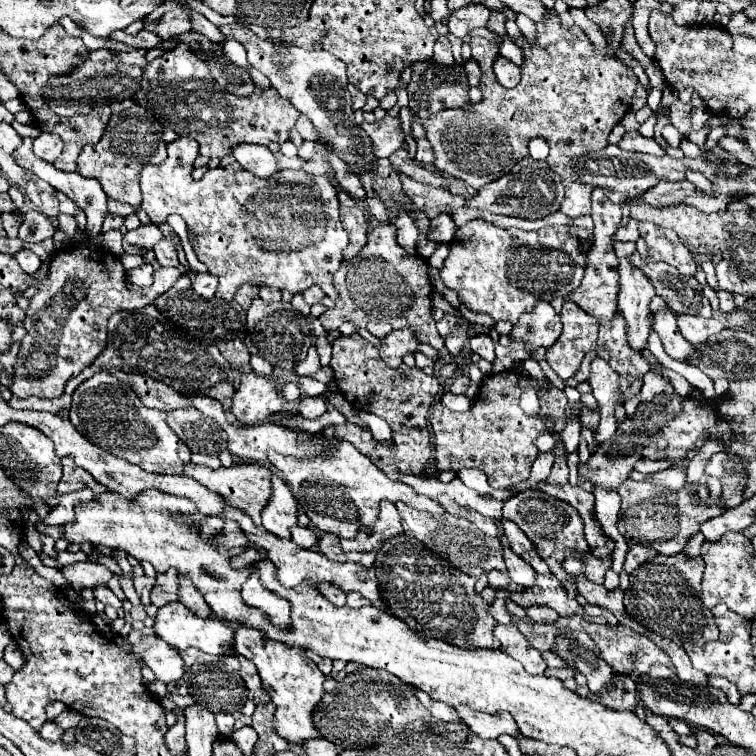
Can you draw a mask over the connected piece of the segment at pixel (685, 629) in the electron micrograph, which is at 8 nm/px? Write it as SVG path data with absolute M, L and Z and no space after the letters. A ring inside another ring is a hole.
M659 554L629 574L629 588L625 590L623 598L625 612L647 630L673 640L677 646L683 646L687 642L703 646L707 642L719 640L719 630L713 622L713 614L709 608L705 608L699 596L701 576L703 560L685 558L683 554Z

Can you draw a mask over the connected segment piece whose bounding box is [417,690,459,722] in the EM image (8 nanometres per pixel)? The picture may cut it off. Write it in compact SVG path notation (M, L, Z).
M417 690L417 698L421 700L421 704L437 718L437 720L445 720L445 722L457 722L459 716L453 714L453 708L447 706L447 704L441 704L441 702L435 702L433 698L429 698L425 692Z

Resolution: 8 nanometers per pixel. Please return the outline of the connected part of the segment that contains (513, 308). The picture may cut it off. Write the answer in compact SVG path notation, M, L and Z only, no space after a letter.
M471 220L457 228L455 240L451 242L451 254L441 268L441 280L447 288L457 292L459 302L465 304L471 312L483 312L493 320L509 320L511 324L517 324L519 318L527 312L533 312L539 302L551 302L558 296L567 298L581 284L585 262L587 250L581 248L581 238L573 236L569 226L547 226L525 232L519 228L497 228L483 220Z

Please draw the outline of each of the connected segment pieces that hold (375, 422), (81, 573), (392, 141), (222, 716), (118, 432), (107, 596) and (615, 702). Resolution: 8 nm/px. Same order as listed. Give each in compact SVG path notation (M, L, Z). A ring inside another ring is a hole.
M359 410L357 416L359 416L359 420L363 420L367 424L367 428L371 430L375 440L379 440L379 442L389 442L391 440L391 428L383 418L379 418L375 414L369 414L365 410Z
M73 562L69 566L59 568L69 584L81 584L85 588L93 588L97 582L109 582L111 572L103 564L95 562Z
M385 116L383 120L375 120L371 124L363 126L369 134L369 138L375 144L375 156L379 158L389 158L395 150L403 146L403 126L399 116Z
M219 712L215 714L215 721L220 734L229 737L233 733L235 719L230 713Z
M97 372L73 392L69 420L91 444L141 466L147 472L181 474L183 464L191 458L191 450L169 428L167 412L147 408L141 398L131 392L129 384L107 372Z
M97 584L97 586L93 588L93 594L95 594L95 598L97 598L99 602L103 602L103 604L109 604L109 606L115 606L115 608L121 608L121 606L123 606L121 600L107 588L107 584Z
M619 674L619 680L623 680L623 688L619 688L619 692L607 692L607 696L595 696L591 692L586 692L584 686L579 686L575 692L583 698L600 702L611 710L631 710L631 712L635 712L635 706L639 704L637 684L629 676L623 676L623 674Z

